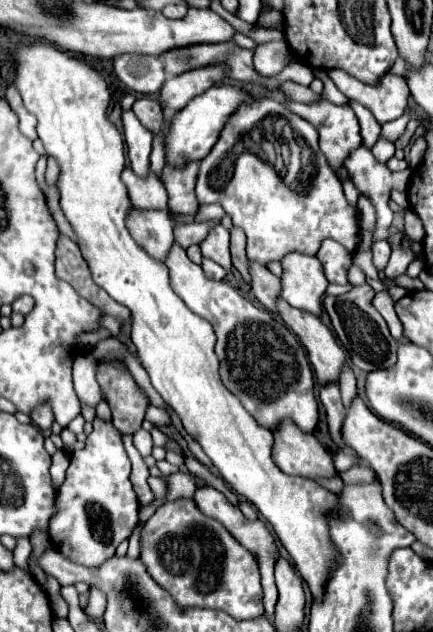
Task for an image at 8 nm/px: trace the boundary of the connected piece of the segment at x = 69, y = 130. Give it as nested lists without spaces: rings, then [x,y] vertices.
[[[48,43],[22,47],[16,51],[16,59],[16,89],[24,99],[24,107],[38,119],[36,131],[44,143],[46,153],[60,165],[60,177],[56,183],[60,193],[60,209],[78,237],[78,247],[92,271],[94,283],[130,311],[132,343],[142,367],[150,375],[152,385],[162,395],[162,399],[178,413],[184,429],[192,435],[192,439],[200,443],[228,487],[252,501],[260,515],[274,527],[278,539],[288,549],[298,573],[308,583],[312,595],[318,597],[322,593],[324,579],[328,579],[328,573],[332,573],[332,565],[336,565],[336,549],[328,537],[326,513],[336,509],[338,497],[306,477],[290,477],[276,469],[270,455],[274,441],[270,429],[258,425],[254,417],[242,407],[242,403],[220,381],[218,357],[214,353],[216,337],[212,325],[192,313],[186,303],[174,293],[168,277],[168,267],[162,261],[150,257],[144,247],[140,247],[132,239],[126,227],[126,217],[132,209],[132,203],[126,185],[120,179],[120,169],[124,169],[124,141],[122,133],[106,117],[110,89],[104,77],[98,71],[90,69],[86,63],[58,51]]]

